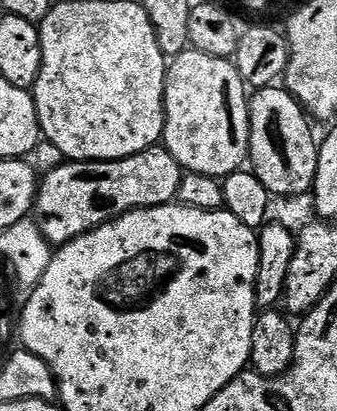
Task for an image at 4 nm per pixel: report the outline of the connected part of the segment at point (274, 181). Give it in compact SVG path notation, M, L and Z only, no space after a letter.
M273 84L255 89L248 98L250 104L249 165L261 184L272 196L290 198L309 194L314 188L318 167L319 143L310 131L311 119L289 90Z

